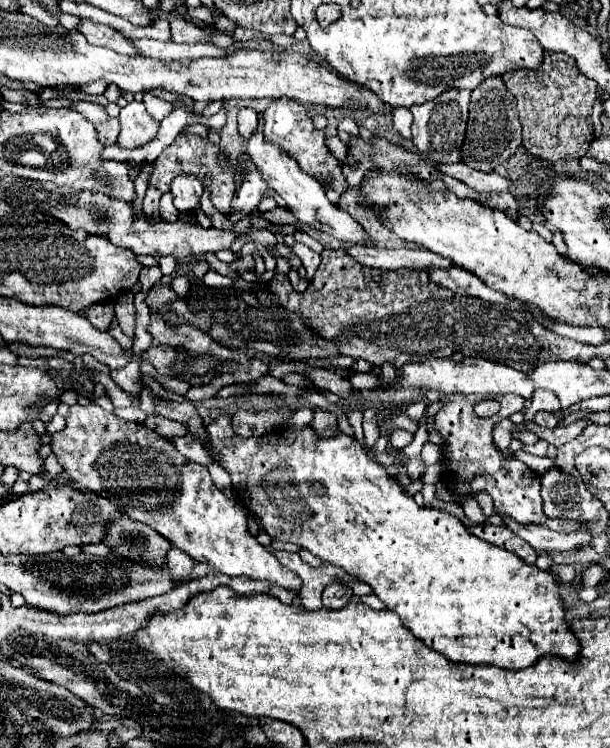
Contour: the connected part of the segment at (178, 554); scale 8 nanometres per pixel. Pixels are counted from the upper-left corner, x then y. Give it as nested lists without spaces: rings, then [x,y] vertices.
[[[175,547],[169,551],[169,563],[167,563],[171,577],[175,583],[181,583],[189,577],[189,573],[193,571],[193,559],[189,559],[189,555],[185,555],[183,551],[177,551]]]

